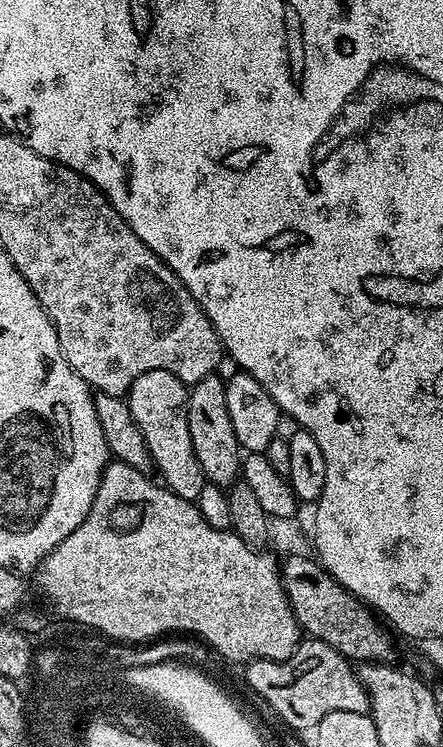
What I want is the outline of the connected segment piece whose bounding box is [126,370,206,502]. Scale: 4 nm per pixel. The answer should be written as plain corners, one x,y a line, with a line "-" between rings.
150,370
134,378
126,399
138,430
142,430
142,438
152,456
155,471
160,471
159,479
163,487
178,498
196,501
206,481
202,466
198,466
198,458
194,454
194,442
190,442
186,385
170,374
170,370

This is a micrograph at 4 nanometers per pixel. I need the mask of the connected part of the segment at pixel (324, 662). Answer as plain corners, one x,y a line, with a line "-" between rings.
306,638
286,660
254,660
244,670
244,677
284,724
293,731
315,729
318,722
331,712
369,711
368,692
362,686
353,661
334,650
328,643

